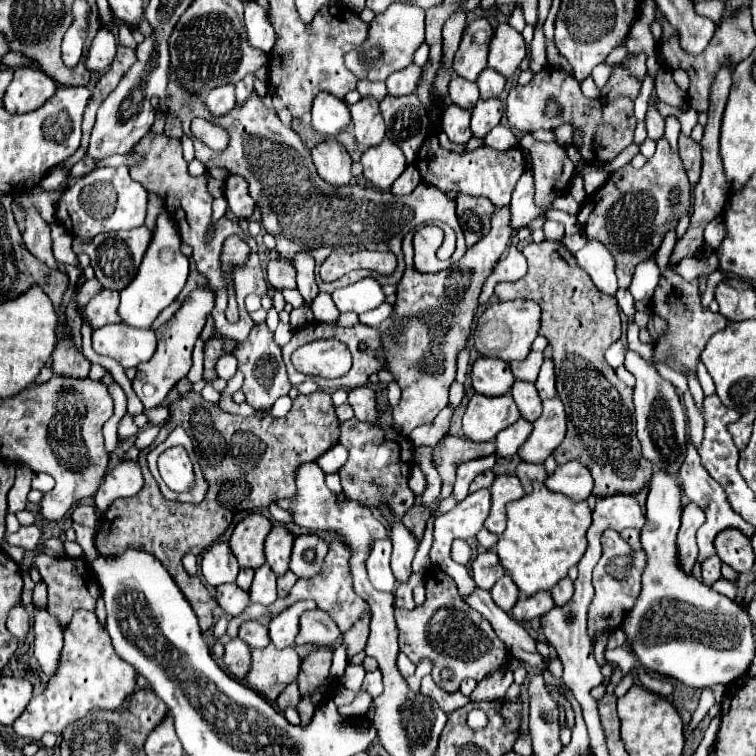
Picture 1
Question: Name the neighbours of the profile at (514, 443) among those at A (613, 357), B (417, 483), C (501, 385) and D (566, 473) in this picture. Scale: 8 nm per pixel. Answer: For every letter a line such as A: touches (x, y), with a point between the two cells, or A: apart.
A: apart
B: apart
C: apart
D: apart

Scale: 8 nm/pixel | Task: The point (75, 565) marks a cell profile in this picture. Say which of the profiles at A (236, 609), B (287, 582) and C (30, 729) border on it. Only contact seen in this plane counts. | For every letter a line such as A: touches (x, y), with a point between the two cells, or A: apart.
A: apart
B: apart
C: touches (74, 613)

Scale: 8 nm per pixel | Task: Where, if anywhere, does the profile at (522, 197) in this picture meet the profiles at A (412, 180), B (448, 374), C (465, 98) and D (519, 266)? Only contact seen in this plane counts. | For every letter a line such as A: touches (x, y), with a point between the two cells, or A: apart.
A: apart
B: touches (510, 219)
C: apart
D: apart

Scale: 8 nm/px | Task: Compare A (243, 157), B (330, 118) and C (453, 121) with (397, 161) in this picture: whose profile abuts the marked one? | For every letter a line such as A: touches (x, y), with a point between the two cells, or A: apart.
A: touches (377, 188)
B: apart
C: apart

